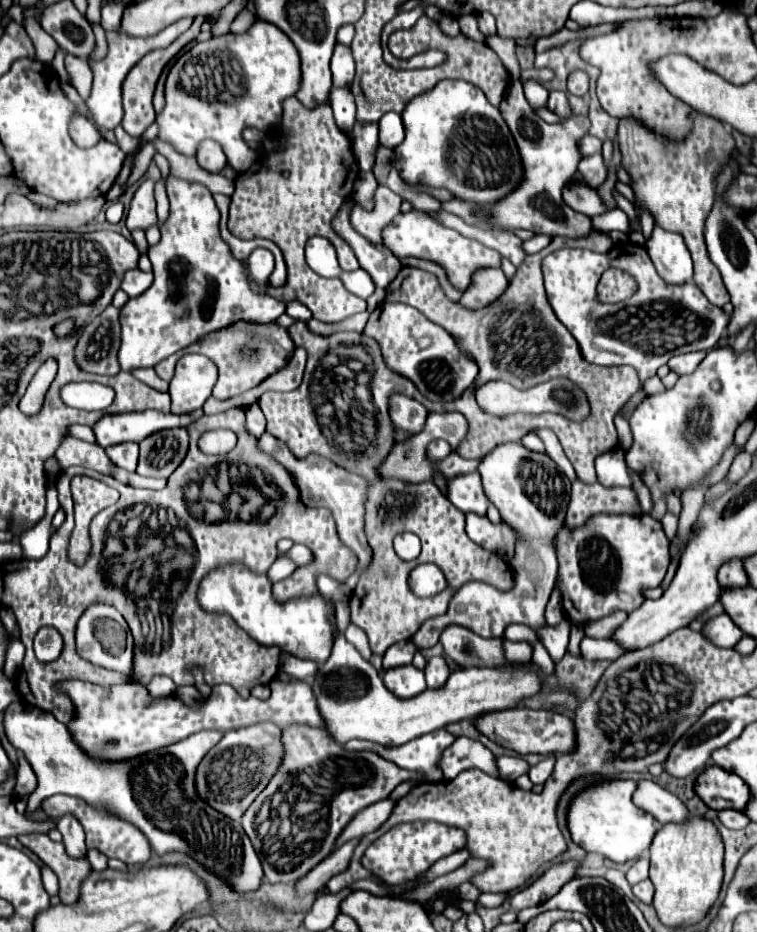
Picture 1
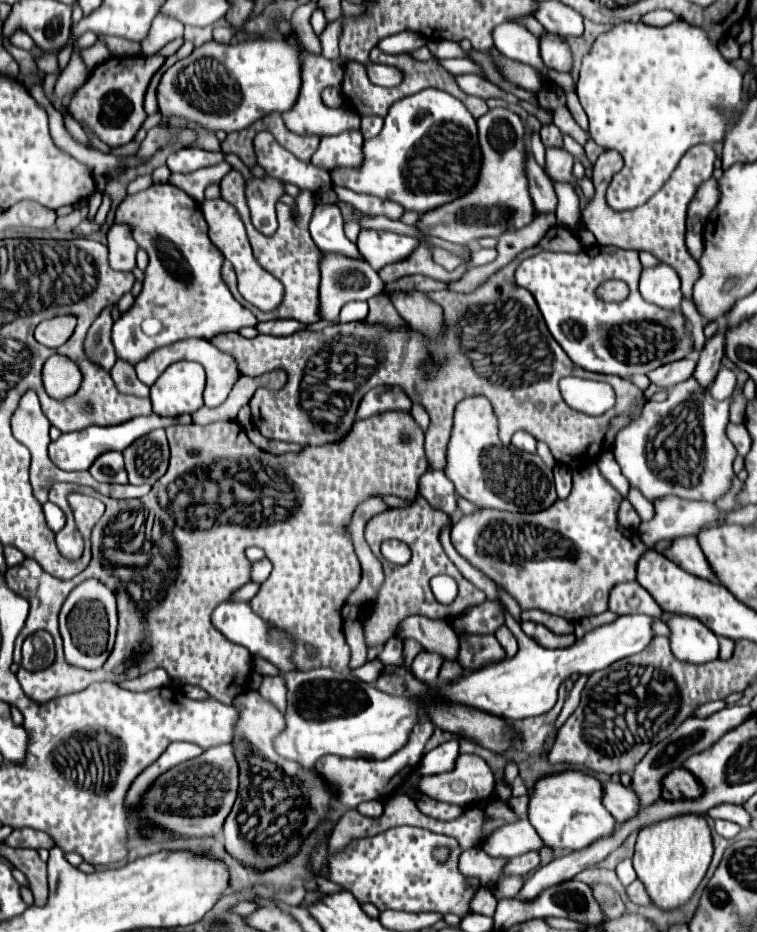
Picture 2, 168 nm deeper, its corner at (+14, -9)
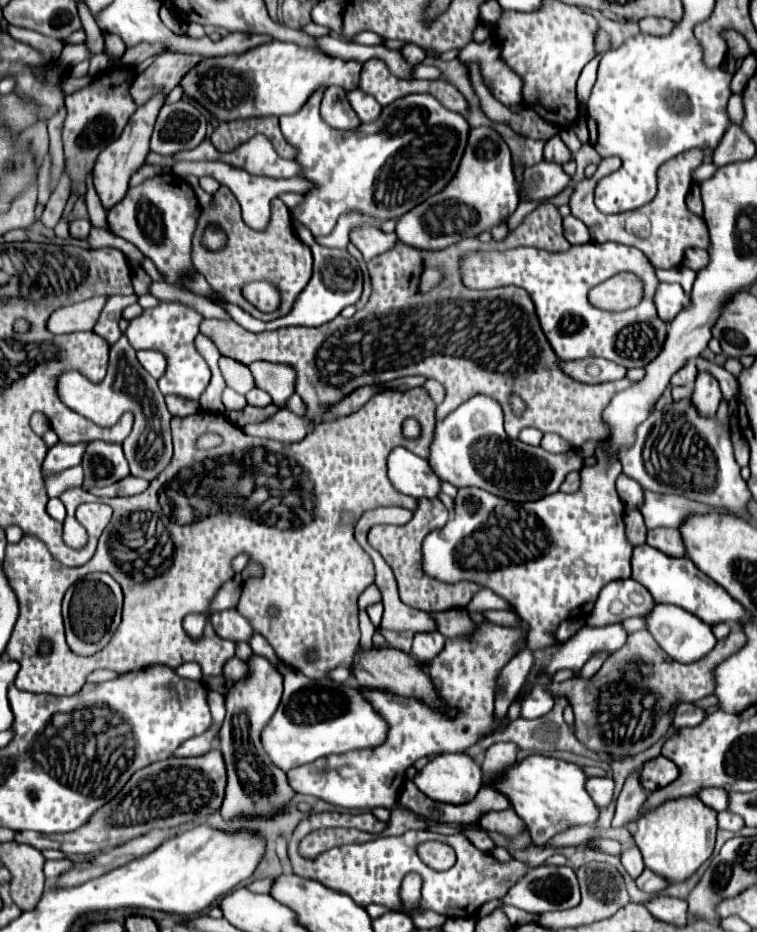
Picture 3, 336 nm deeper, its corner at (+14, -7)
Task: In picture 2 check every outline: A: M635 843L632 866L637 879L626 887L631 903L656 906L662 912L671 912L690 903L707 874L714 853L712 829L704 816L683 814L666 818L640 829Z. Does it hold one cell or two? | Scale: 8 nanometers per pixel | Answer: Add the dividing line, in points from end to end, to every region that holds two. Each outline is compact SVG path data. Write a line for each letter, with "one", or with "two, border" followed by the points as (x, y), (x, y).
A: two, border (637, 879), (642, 883), (651, 904)

